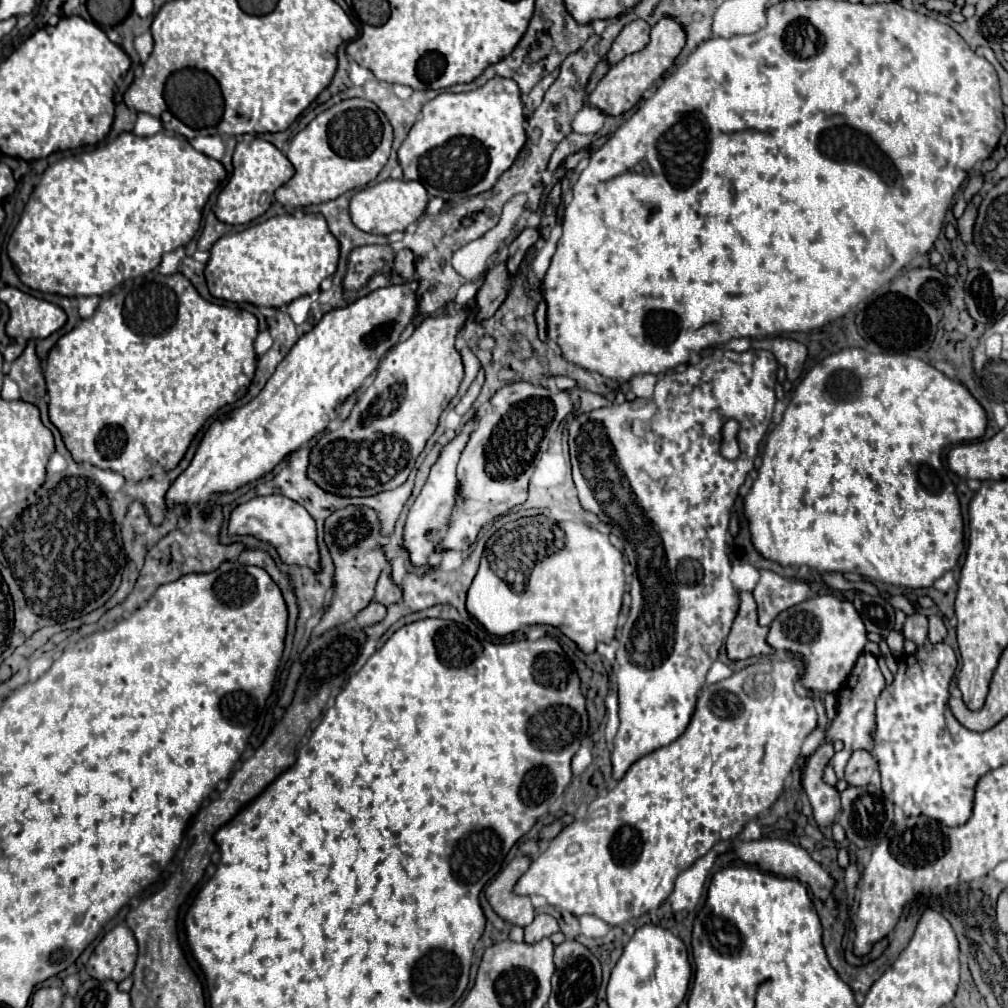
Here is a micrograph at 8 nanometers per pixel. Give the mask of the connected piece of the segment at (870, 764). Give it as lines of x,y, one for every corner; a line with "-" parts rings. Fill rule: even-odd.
855,751
845,767
845,781
851,787
867,787
875,771
875,759
867,751

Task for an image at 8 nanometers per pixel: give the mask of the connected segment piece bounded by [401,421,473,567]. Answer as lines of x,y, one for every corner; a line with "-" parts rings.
469,421
463,427
463,431
449,445
445,445
445,449
441,451
437,463
431,467
431,473
429,473
429,479
427,479
425,487
421,489
419,497
415,499
415,503
409,509
409,515
407,515
407,521
405,521
405,529
403,529
403,543
401,543
401,547
409,553
409,559
411,559
411,563
415,567
421,567
421,565
427,563
427,557
435,551
435,547
441,543
441,539
447,533
449,515
451,515
451,509
455,505
455,495
457,495
455,469
457,469
459,455
461,455
471,431
473,431
473,423

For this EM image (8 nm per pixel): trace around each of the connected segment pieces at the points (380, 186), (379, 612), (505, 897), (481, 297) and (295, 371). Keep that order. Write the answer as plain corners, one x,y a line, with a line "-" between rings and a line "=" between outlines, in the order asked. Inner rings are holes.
385,179
381,183
369,185
361,191
357,191
351,197
349,213
353,223
367,233
377,235
389,235
393,231
405,231
409,223
415,223
429,203
427,189
419,181
403,181
403,179
=
373,601
367,609
363,609
363,611
355,617
355,621
357,621
359,627
369,627
369,625
379,623
379,621
385,617
385,613
387,613
387,607
383,607
383,605
379,605
377,601
=
517,855
503,871
501,875
485,889
485,897
491,903
493,911
509,925
519,925
519,927
527,927
535,913
533,913
533,905
529,897
519,897
513,893
515,883
519,881
519,877
527,871
529,867
529,857
525,855
=
501,263
485,273
483,283
475,297
475,301
477,301
475,321
477,323
481,323
483,319
489,319
497,311
497,307
503,303
503,299
507,295
507,285
509,285
509,275
505,271
505,263
=
419,281
381,287
365,297
359,297
347,307
337,307
325,313
323,319
291,347
291,351
283,357
275,373
269,377
269,381
253,401
239,409
233,409
207,429
191,465
177,477
177,481
167,491
167,505
197,505
199,501
209,499
209,495
217,491
235,491
237,487
267,475
289,453
297,451
309,439
323,433
331,421
329,415
333,415
333,419
337,417
335,409
341,399
347,399
351,393
357,391
357,387
365,383
365,379
375,371
379,359
393,347
393,343
399,343
401,335
411,327
417,315
417,287

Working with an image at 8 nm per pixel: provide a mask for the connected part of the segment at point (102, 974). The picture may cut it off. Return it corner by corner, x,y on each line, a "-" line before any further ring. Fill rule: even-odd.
127,925
113,927
95,947
85,969
93,979
111,979
115,983
131,975
137,959
135,935

